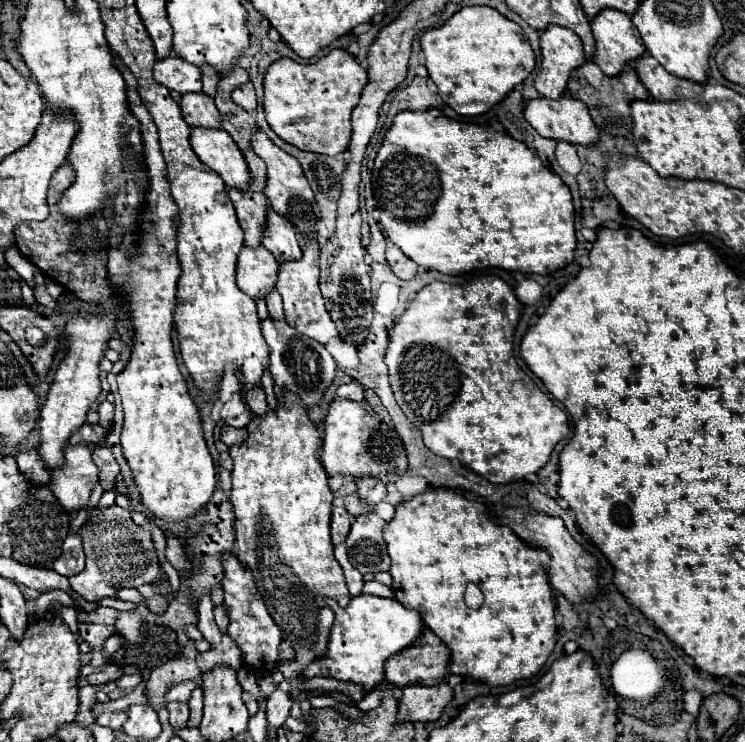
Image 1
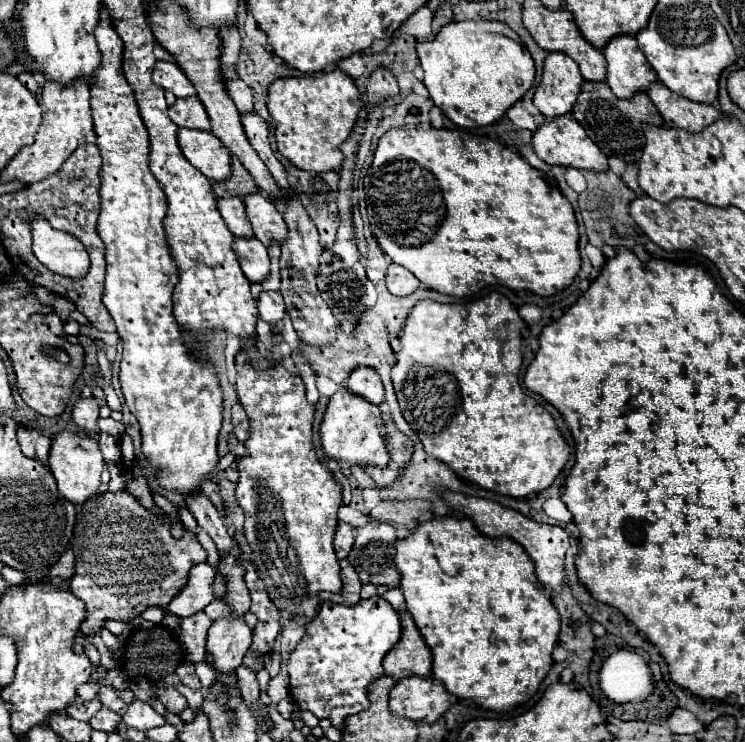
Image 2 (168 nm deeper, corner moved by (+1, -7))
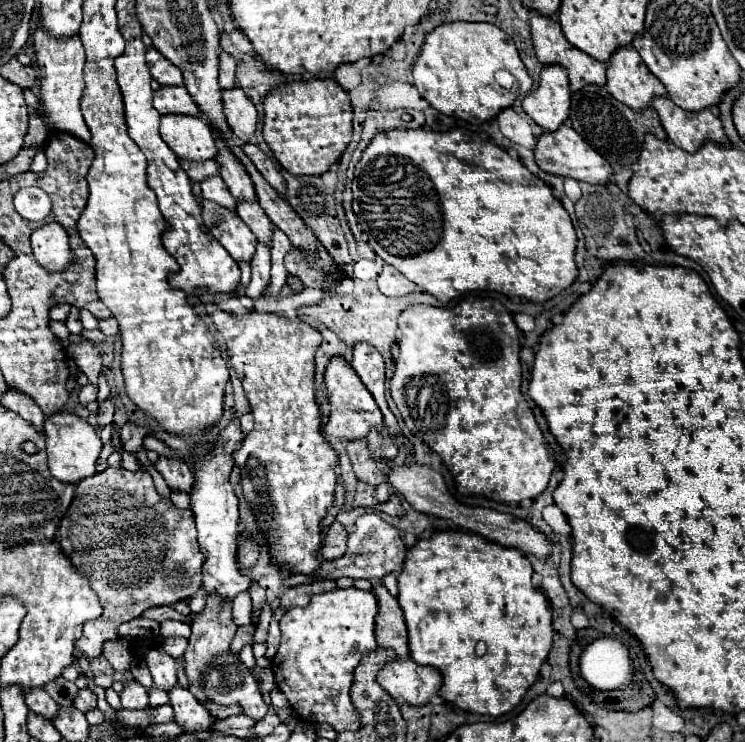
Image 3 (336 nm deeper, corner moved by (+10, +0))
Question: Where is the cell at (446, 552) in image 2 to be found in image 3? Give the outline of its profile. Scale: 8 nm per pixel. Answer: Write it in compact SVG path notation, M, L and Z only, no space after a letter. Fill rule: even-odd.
M440 531L440 533L434 533L430 539L420 539L414 547L408 549L406 553L406 559L402 563L402 571L398 575L398 601L400 601L400 607L404 611L404 619L406 619L406 627L408 627L408 645L410 645L410 655L412 659L418 663L418 665L430 665L430 667L436 667L442 675L442 687L440 687L440 697L458 705L460 709L464 711L470 711L470 713L480 713L480 715L492 715L492 717L498 717L498 715L504 715L508 713L510 709L514 709L520 699L524 697L524 693L528 691L528 687L538 679L538 673L540 673L540 665L546 661L548 657L548 651L552 647L552 637L554 637L554 629L552 629L552 611L550 611L550 601L548 597L534 589L530 577L532 577L532 565L528 561L528 557L520 551L520 549L514 549L514 547L504 547L504 545L496 545L496 543L490 543L486 541L484 537L476 535L476 533L468 533L468 531ZM478 641L484 641L486 643L486 655L478 657L474 653L474 647Z

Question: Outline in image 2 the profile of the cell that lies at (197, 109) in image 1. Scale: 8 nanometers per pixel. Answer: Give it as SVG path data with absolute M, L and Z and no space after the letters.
M197 96L193 98L177 98L173 106L169 106L169 118L181 128L195 128L195 130L211 130L209 116L199 102Z

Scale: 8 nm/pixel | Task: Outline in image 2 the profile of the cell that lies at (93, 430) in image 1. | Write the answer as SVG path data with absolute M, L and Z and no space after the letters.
M81 398L73 410L73 422L83 430L83 432L93 432L97 430L97 420L99 420L99 404L95 398Z

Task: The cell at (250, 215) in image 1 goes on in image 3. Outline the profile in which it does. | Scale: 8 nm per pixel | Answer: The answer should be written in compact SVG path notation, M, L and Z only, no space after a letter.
M214 175L214 177L208 177L202 181L202 197L206 201L214 201L218 203L220 207L224 209L230 209L230 211L236 211L236 199L230 195L228 187L224 185L224 181Z

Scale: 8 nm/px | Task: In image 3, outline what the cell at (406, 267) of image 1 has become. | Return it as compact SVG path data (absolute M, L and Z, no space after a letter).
M388 263L382 267L382 273L378 275L378 287L388 297L402 297L416 291L416 285Z

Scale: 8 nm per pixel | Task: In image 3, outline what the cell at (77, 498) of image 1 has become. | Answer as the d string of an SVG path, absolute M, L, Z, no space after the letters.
M54 413L46 417L44 423L44 435L46 435L46 453L48 453L48 467L50 473L62 481L62 483L80 483L84 477L90 477L96 473L96 459L100 455L102 443L98 437L98 431L88 425L84 419L72 413Z

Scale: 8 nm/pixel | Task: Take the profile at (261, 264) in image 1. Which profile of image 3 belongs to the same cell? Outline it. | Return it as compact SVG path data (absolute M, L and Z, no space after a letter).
M200 199L200 203L204 213L204 225L208 227L208 231L222 243L222 247L232 255L234 261L250 263L258 241L248 225L236 213L222 209L212 201Z

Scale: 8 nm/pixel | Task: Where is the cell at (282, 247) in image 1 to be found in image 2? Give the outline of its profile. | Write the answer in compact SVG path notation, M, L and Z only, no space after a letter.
M257 192L245 196L243 202L247 208L247 216L253 224L253 232L265 246L269 246L271 240L279 240L279 242L285 240L287 224L283 220L281 210L269 198Z

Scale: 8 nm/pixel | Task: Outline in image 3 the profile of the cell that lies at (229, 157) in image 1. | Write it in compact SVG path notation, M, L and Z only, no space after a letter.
M162 115L160 135L178 159L208 161L218 153L212 129L200 117Z

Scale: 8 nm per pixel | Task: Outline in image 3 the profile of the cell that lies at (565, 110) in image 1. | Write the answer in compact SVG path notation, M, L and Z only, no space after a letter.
M562 125L558 131L552 131L552 133L542 133L536 141L534 159L536 159L536 165L546 173L572 177L578 181L594 183L594 185L608 183L612 177L610 163L604 157L600 157L600 153L596 153L570 125Z

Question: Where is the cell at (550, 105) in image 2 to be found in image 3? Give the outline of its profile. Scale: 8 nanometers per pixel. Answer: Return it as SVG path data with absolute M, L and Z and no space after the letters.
M544 65L538 89L522 99L522 109L544 131L556 131L570 115L568 71L562 65Z

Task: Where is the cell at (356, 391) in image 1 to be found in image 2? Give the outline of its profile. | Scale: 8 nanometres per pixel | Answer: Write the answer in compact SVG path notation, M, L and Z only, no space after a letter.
M357 366L353 372L351 372L351 378L349 378L349 384L347 388L359 396L363 396L365 400L373 402L373 404L381 404L385 400L385 388L381 384L381 378L379 374L369 368L369 366Z

